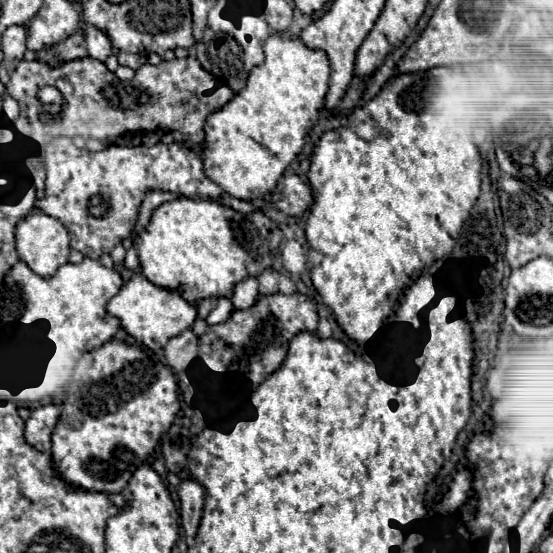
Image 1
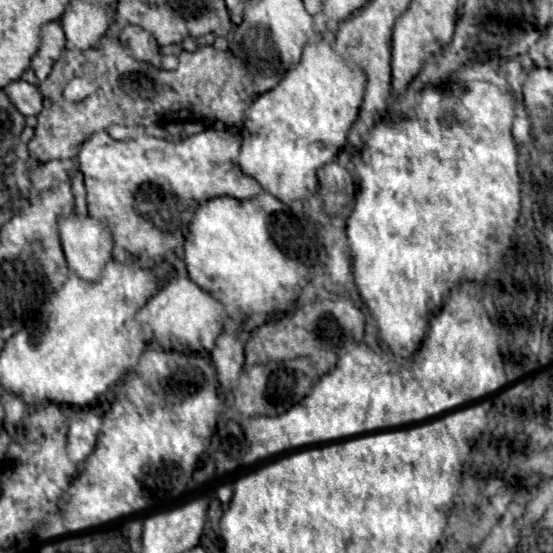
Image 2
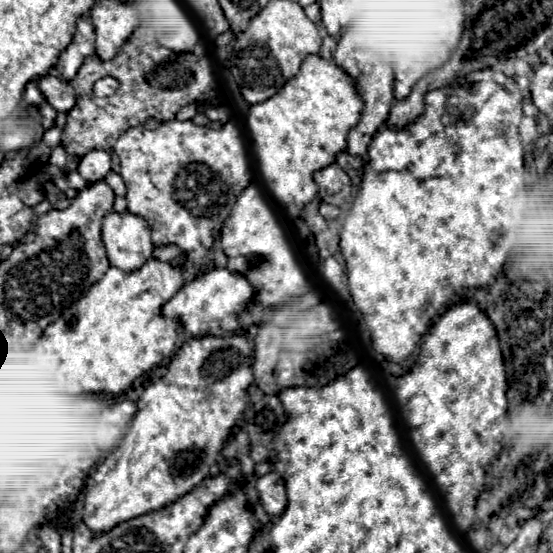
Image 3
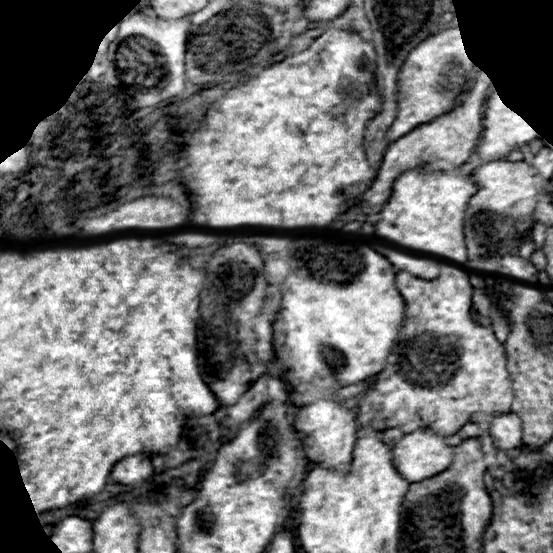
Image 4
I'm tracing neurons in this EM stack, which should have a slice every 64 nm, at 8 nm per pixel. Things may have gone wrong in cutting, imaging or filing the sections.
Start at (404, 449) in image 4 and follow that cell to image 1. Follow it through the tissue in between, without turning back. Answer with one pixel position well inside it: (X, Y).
(43, 242)

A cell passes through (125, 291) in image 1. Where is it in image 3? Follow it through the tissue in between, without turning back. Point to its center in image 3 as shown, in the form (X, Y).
(208, 306)

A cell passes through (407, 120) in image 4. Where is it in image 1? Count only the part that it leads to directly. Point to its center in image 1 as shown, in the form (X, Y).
(405, 7)

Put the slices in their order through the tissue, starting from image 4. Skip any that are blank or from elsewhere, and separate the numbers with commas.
4, 3, 2, 1

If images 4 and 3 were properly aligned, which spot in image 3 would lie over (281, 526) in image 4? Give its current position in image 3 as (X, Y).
(140, 401)

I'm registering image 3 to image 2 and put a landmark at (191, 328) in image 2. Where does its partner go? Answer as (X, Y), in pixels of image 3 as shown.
(228, 308)

